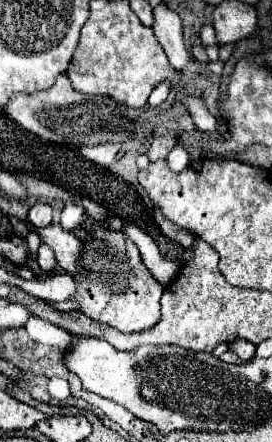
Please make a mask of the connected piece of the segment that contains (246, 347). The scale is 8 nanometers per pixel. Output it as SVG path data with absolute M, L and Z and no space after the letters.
M237 340L237 342L229 344L229 350L235 352L241 360L251 360L255 356L255 346L249 344L247 340Z

